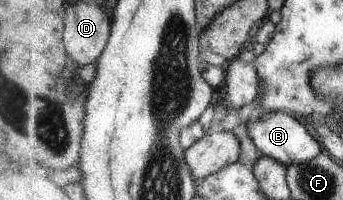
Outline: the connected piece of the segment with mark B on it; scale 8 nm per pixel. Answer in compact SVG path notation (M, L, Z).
M270 113L269 116L252 120L247 125L248 136L251 138L254 146L263 156L272 157L280 161L282 165L290 167L292 163L308 163L322 155L322 145L308 133L308 129L288 113Z

